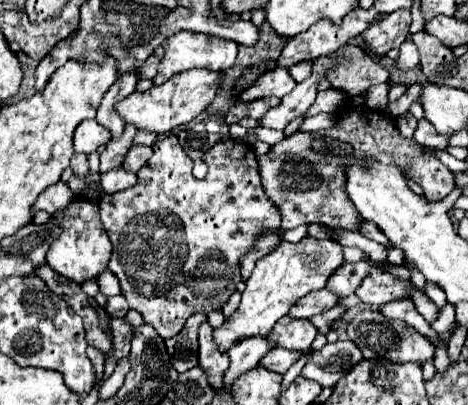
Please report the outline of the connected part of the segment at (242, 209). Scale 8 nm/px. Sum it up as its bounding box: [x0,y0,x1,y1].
[101,132,281,340]

